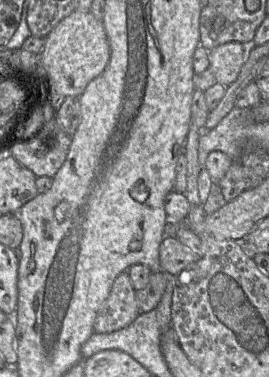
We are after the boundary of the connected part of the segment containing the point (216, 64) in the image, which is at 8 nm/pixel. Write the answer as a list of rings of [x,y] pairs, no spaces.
[[[229,42],[209,51],[209,63],[217,83],[228,87],[238,77],[246,61],[248,46]]]

